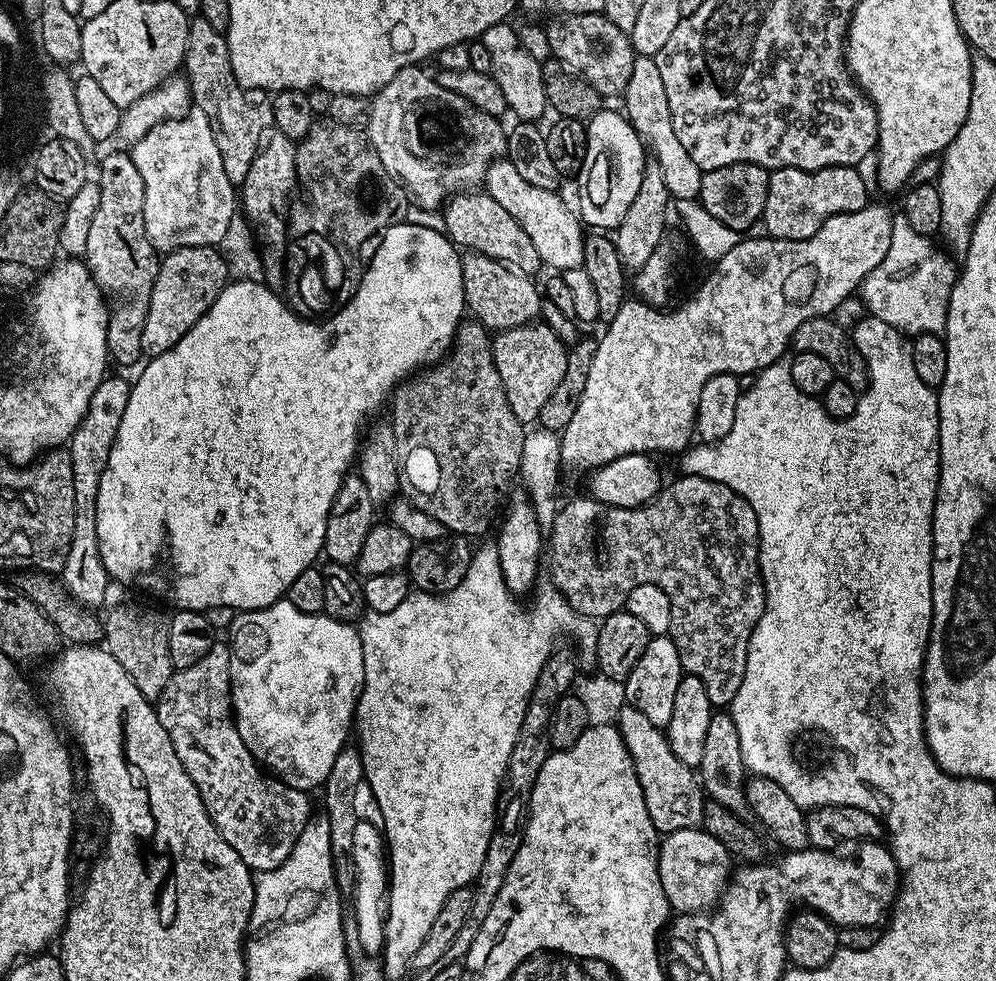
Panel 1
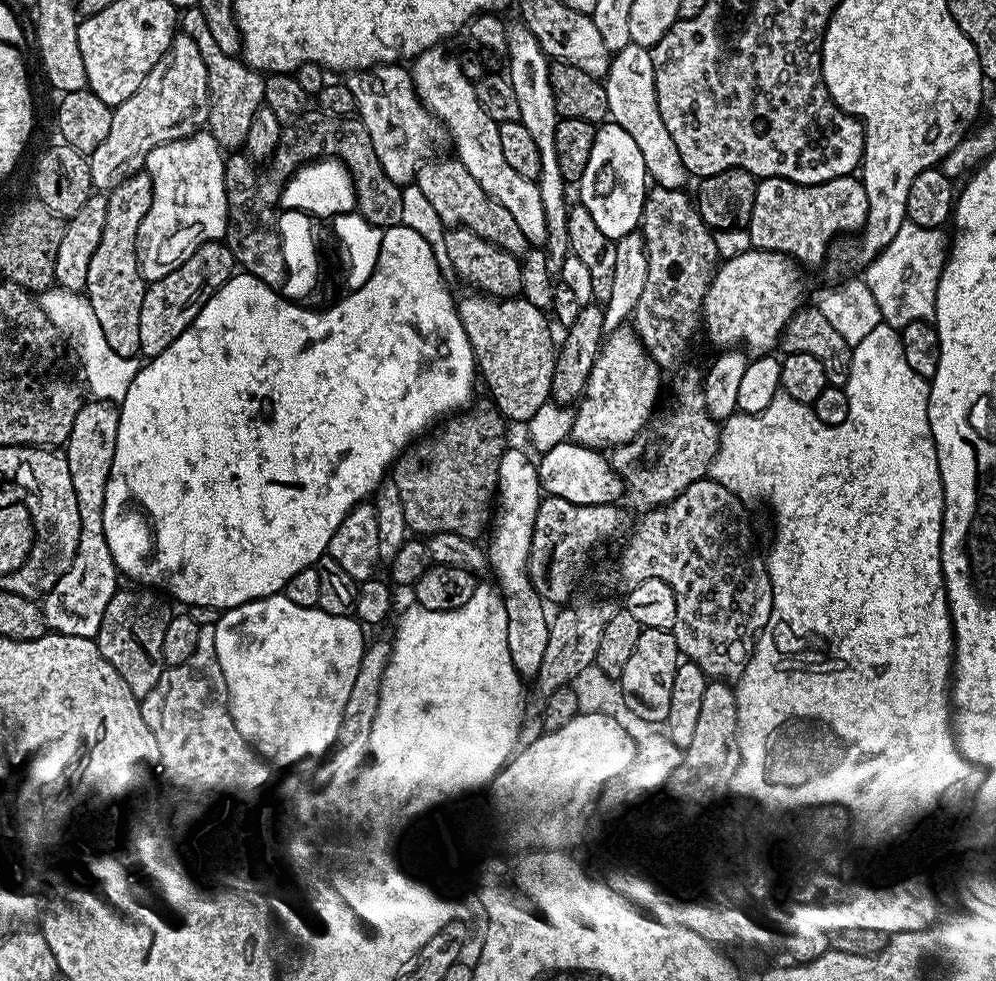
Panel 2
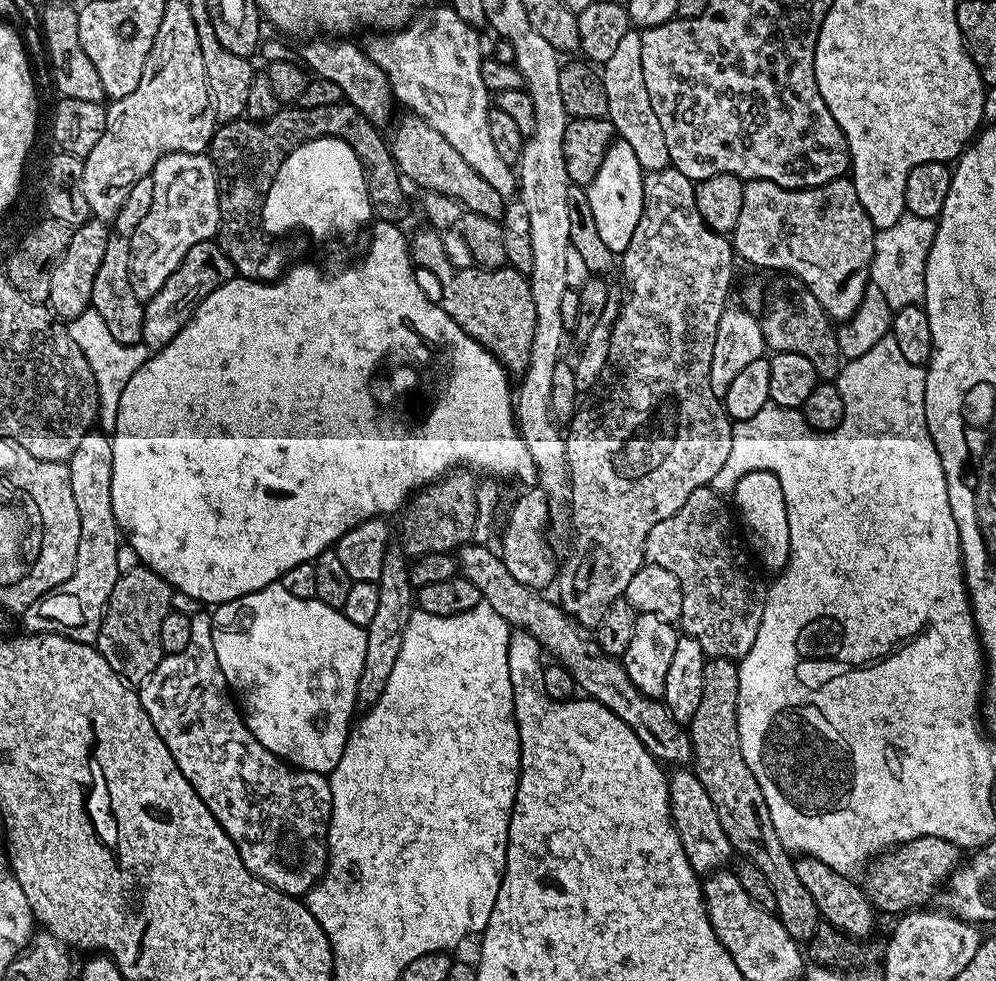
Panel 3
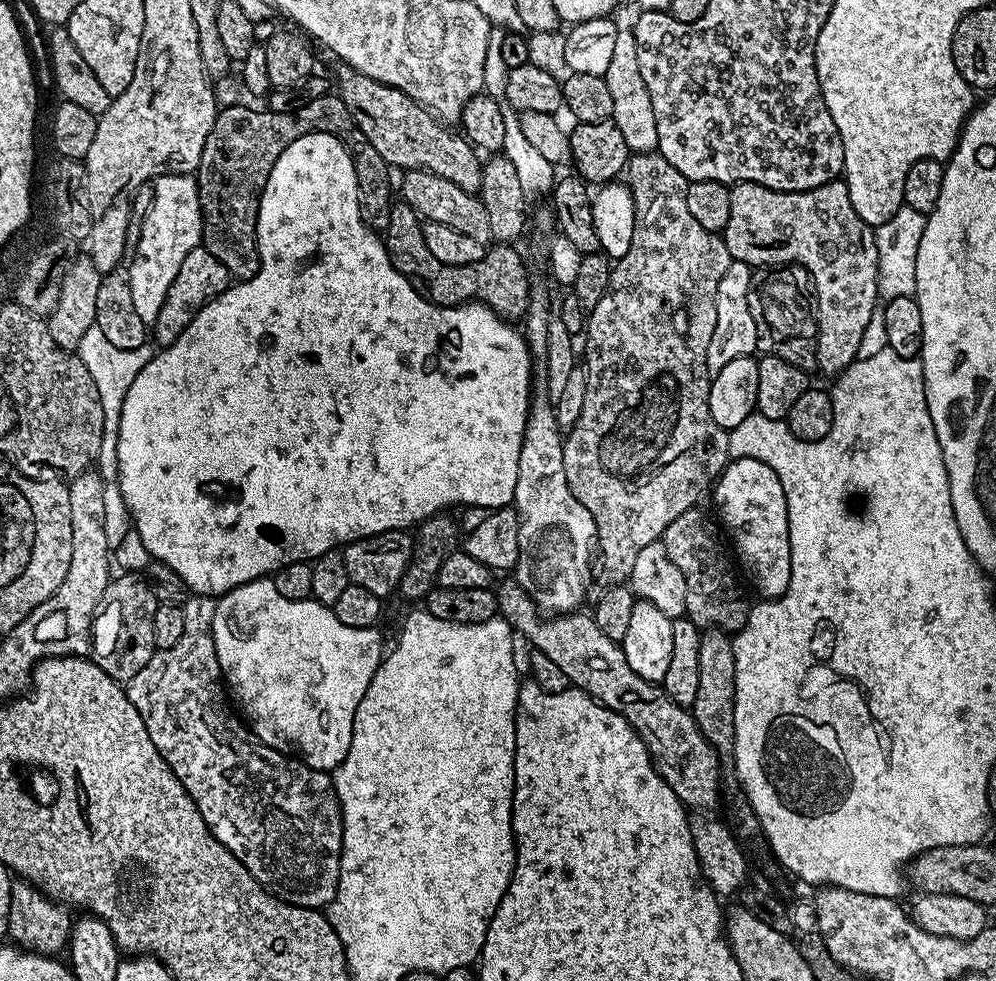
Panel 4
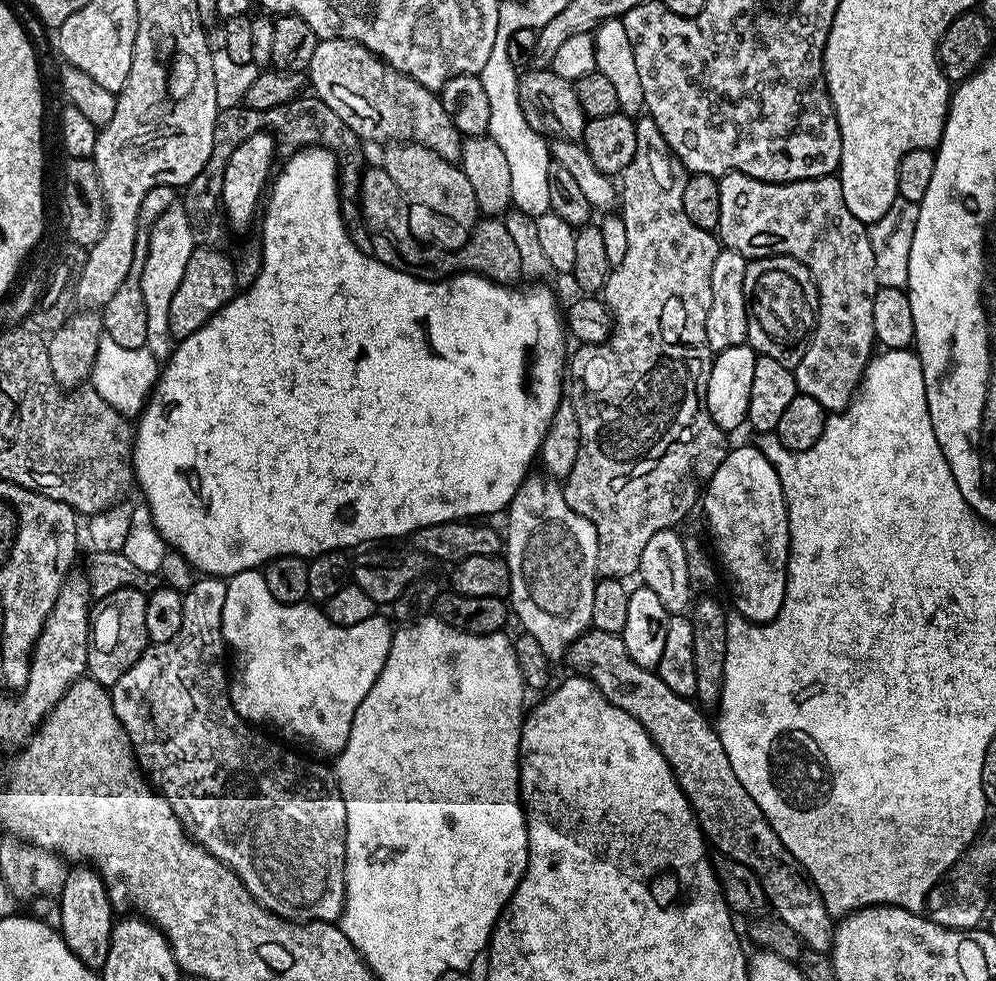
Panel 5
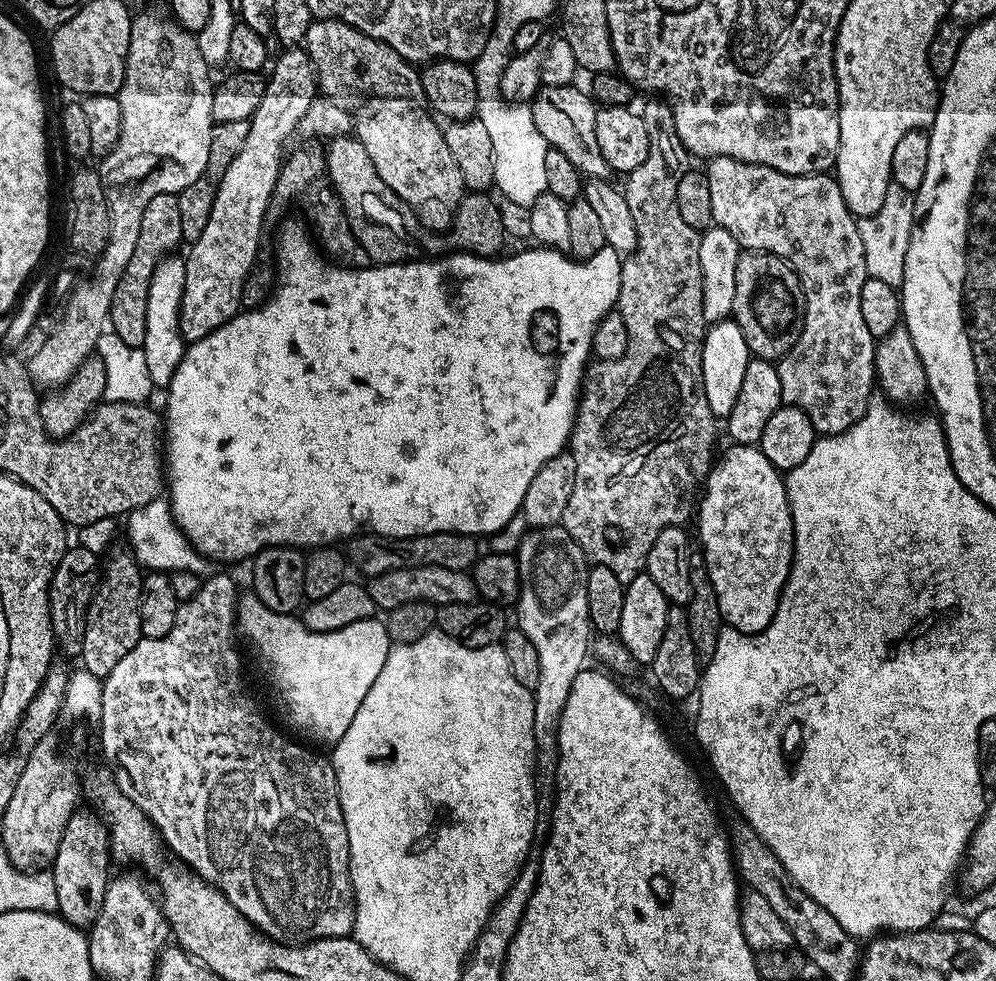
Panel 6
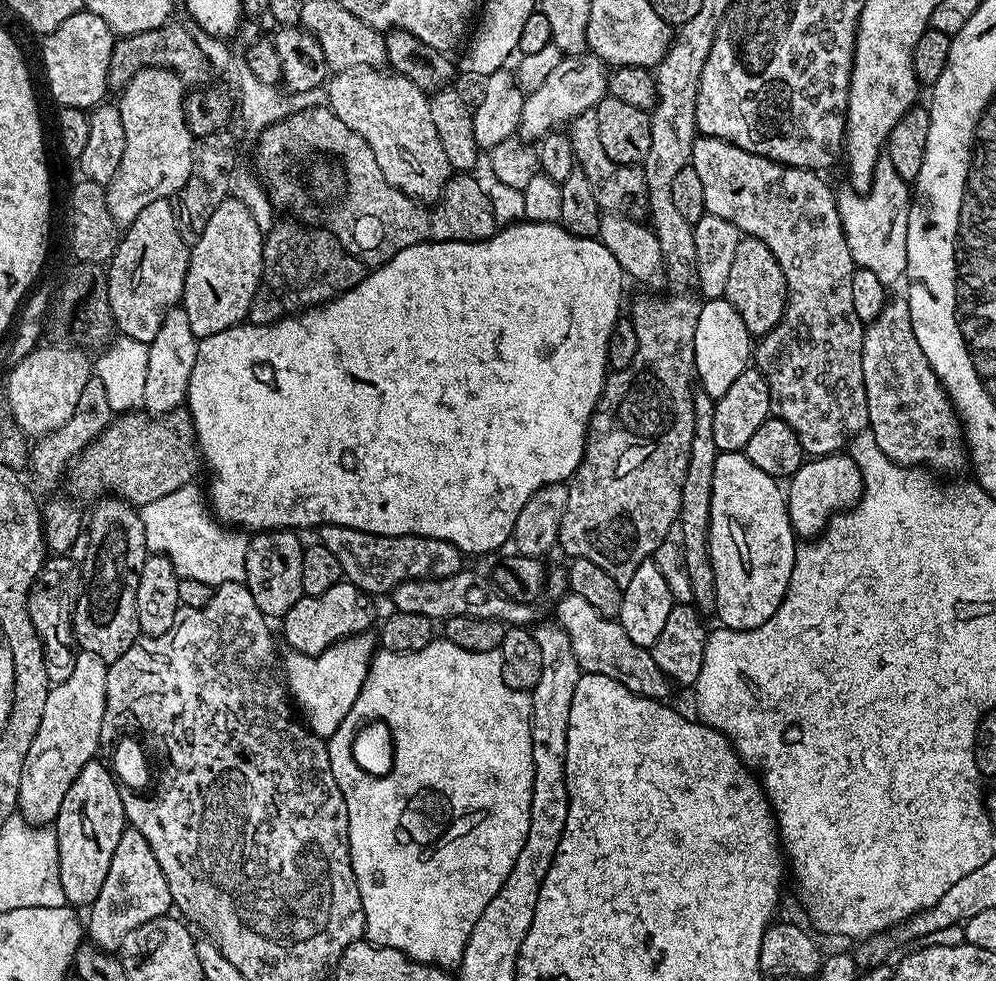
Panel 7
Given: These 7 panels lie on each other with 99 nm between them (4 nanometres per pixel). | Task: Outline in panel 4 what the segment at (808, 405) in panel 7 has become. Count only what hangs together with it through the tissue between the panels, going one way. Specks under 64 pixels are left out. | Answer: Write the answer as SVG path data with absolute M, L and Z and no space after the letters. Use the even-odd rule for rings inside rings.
M837 178L817 188L811 188L805 192L775 192L761 184L741 180L731 185L730 194L730 222L726 222L723 230L723 238L730 250L733 260L741 260L753 266L783 266L785 264L799 264L808 271L812 277L814 299L818 313L818 331L816 334L816 368L824 371L829 378L835 377L844 371L853 360L861 355L860 343L864 340L864 331L872 324L872 311L876 308L878 293L876 283L878 282L878 246L876 245L876 233L873 225L864 219L861 209L854 202L850 202L850 190L843 179Z

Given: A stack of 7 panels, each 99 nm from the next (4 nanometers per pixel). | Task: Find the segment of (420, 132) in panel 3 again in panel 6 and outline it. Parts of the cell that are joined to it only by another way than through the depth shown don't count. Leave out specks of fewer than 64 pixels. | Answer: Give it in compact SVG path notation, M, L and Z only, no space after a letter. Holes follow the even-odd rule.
M313 19L310 30L306 30L303 49L312 60L316 71L316 82L321 89L340 88L345 84L356 92L368 92L369 97L385 100L412 102L421 95L420 72L409 61L403 60L390 46L381 40L362 34L354 26L341 20Z

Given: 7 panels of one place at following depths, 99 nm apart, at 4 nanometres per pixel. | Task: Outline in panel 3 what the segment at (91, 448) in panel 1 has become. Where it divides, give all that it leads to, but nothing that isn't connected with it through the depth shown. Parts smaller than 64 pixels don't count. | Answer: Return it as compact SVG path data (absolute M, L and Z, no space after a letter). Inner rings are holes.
M93 430L78 442L78 450L66 461L70 474L70 490L74 490L74 502L78 506L78 558L74 574L66 578L43 600L22 613L24 632L28 634L58 634L83 644L95 645L96 635L104 621L108 599L120 577L118 550L122 533L114 518L114 506L110 498L110 482L114 454L111 435Z

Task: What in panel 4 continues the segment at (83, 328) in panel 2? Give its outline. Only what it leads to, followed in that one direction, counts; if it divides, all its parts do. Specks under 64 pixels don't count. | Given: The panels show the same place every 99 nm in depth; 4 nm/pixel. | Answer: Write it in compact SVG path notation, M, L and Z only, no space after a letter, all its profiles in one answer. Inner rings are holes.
M92 326L86 330L86 334L80 339L80 344L76 349L77 355L90 371L90 376L94 380L95 388L98 390L103 410L103 434L102 442L99 444L99 454L96 459L96 468L105 483L112 484L119 479L117 448L118 430L121 429L122 402L125 400L126 390L130 388L130 383L134 382L138 370L152 360L154 355L153 347L147 343L134 350L121 350L118 346L112 345L106 334L97 326Z

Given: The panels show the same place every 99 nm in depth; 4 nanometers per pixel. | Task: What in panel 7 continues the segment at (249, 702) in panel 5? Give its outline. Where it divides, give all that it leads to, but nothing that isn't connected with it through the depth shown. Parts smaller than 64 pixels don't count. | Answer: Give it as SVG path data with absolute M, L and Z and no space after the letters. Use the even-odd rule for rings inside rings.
M361 634L347 636L334 646L322 650L322 654L317 656L307 656L291 650L285 651L285 656L283 653L282 675L286 687L303 723L307 725L313 736L321 738L332 736L334 730L338 730L342 718L350 714L350 706L354 706L366 682L372 657L377 648L378 640L375 635Z

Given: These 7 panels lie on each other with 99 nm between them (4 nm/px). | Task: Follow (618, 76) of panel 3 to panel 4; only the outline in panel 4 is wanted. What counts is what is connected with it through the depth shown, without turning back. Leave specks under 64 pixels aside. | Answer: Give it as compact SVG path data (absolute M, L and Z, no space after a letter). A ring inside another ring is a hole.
M621 30L618 34L614 55L603 78L606 86L610 86L610 99L614 102L611 121L622 130L629 153L656 152L658 122L654 122L654 102L650 102L650 90L646 90L646 82L642 82L642 70L638 70L638 42L634 42L631 30Z

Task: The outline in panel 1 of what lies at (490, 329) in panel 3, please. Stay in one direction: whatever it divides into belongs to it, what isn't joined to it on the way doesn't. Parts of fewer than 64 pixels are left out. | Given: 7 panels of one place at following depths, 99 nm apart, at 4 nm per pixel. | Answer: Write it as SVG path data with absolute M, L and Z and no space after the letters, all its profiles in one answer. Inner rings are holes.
M543 322L523 324L495 333L492 342L494 366L498 366L498 378L502 378L502 390L506 390L510 410L514 410L514 418L518 418L521 424L531 425L539 417L542 406L546 406L546 398L550 398L558 382L562 382L568 350L569 347L559 340L554 330Z

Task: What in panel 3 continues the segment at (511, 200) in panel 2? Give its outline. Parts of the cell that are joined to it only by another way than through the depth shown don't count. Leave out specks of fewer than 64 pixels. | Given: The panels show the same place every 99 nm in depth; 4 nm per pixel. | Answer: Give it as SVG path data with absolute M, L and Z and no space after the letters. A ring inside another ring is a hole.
M444 3L437 8L429 6L423 9L413 16L405 27L389 31L387 34L373 35L376 37L366 45L366 51L370 59L385 72L395 99L401 105L404 103L408 107L405 109L411 115L420 116L427 124L434 126L434 130L438 130L438 134L442 134L442 138L446 138L446 142L450 142L450 146L454 146L454 150L458 150L458 154L466 158L469 166L474 166L474 170L478 170L478 174L482 174L482 178L486 178L486 182L490 182L490 186L498 190L498 194L512 198L518 192L517 173L509 164L502 162L494 141L490 139L490 93L486 82L482 82L480 35L477 29L462 22L455 10Z

